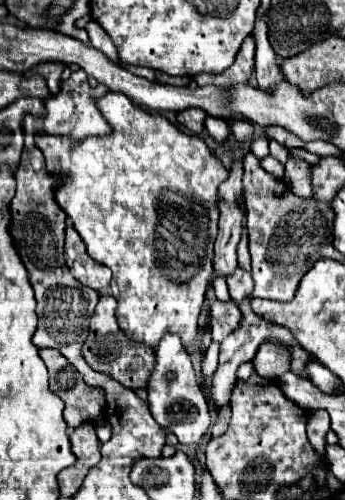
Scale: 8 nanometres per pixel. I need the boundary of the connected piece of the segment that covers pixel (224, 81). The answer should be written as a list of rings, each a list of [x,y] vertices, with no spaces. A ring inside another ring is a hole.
[[[249,34],[245,38],[241,50],[235,56],[235,62],[225,72],[217,74],[217,76],[197,74],[193,79],[199,86],[213,84],[213,86],[219,86],[219,88],[229,88],[229,86],[235,86],[235,84],[241,84],[241,82],[249,82],[249,78],[253,74],[253,64],[255,64],[253,56],[255,56],[255,42],[253,42],[253,34]]]

